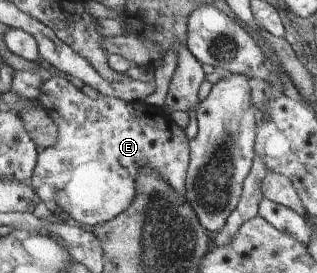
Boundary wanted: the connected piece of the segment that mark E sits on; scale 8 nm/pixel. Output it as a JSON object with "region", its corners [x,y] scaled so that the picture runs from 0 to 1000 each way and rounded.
{"region":[[[164,278],[155,293],[139,297],[129,308],[120,374],[126,374],[126,385],[145,410],[151,410],[158,432],[177,451],[186,480],[177,527],[167,527],[161,538],[145,538],[132,557],[117,560],[117,597],[91,667],[107,685],[110,703],[120,707],[129,733],[164,755],[164,762],[189,762],[189,777],[202,777],[202,799],[224,791],[240,813],[297,828],[353,806],[416,747],[416,736],[432,714],[426,670],[429,648],[448,619],[464,619],[467,612],[479,615],[479,623],[489,623],[495,634],[505,634],[505,645],[514,645],[517,659],[562,711],[580,711],[587,681],[584,659],[590,656],[590,623],[596,612],[596,513],[587,495],[580,495],[580,473],[568,469],[555,451],[533,436],[533,421],[524,418],[514,396],[489,399],[486,388],[467,385],[457,374],[397,374],[379,363],[338,355],[334,348],[319,348],[312,359],[290,363],[265,344],[259,330],[227,311],[208,286],[196,286],[196,278]]]}

